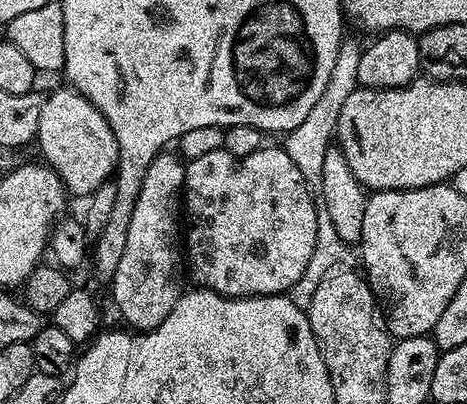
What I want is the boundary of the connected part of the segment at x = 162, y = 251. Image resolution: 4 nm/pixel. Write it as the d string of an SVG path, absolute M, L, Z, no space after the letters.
M162 151L145 173L141 190L137 192L135 211L131 215L131 231L127 231L127 247L119 270L119 282L125 293L133 293L125 301L129 308L129 317L137 321L136 328L144 331L159 327L171 307L181 297L181 273L177 270L177 253L179 257L179 229L173 222L173 200L185 188L186 162L176 152Z

